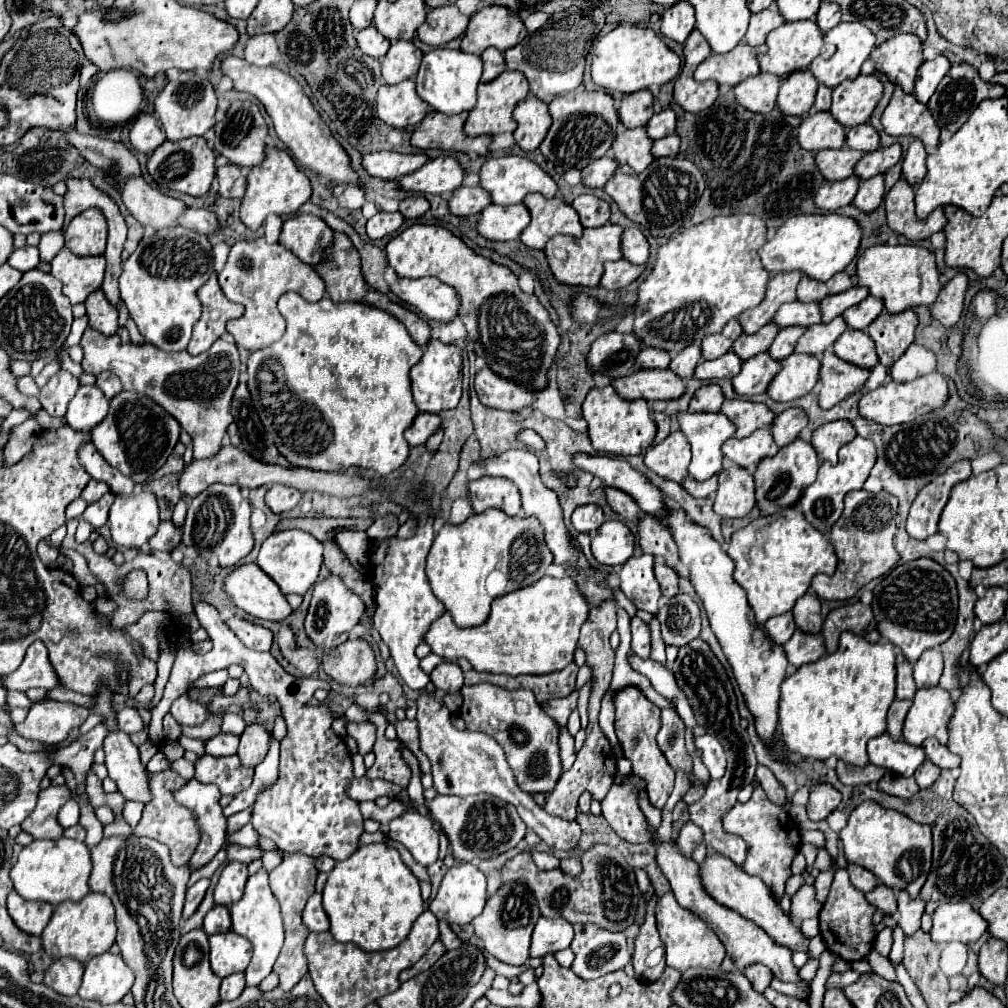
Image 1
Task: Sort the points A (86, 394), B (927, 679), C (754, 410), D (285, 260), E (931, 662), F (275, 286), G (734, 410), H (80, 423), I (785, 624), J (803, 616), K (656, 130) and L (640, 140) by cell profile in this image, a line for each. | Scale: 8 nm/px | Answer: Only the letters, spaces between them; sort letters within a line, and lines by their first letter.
A H
B E
C G
D F
I
J
K
L

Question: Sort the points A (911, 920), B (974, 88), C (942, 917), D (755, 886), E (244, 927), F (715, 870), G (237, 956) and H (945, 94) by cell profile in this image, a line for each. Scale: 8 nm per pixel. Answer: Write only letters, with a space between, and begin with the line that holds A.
A
B H
C
D F
E
G

